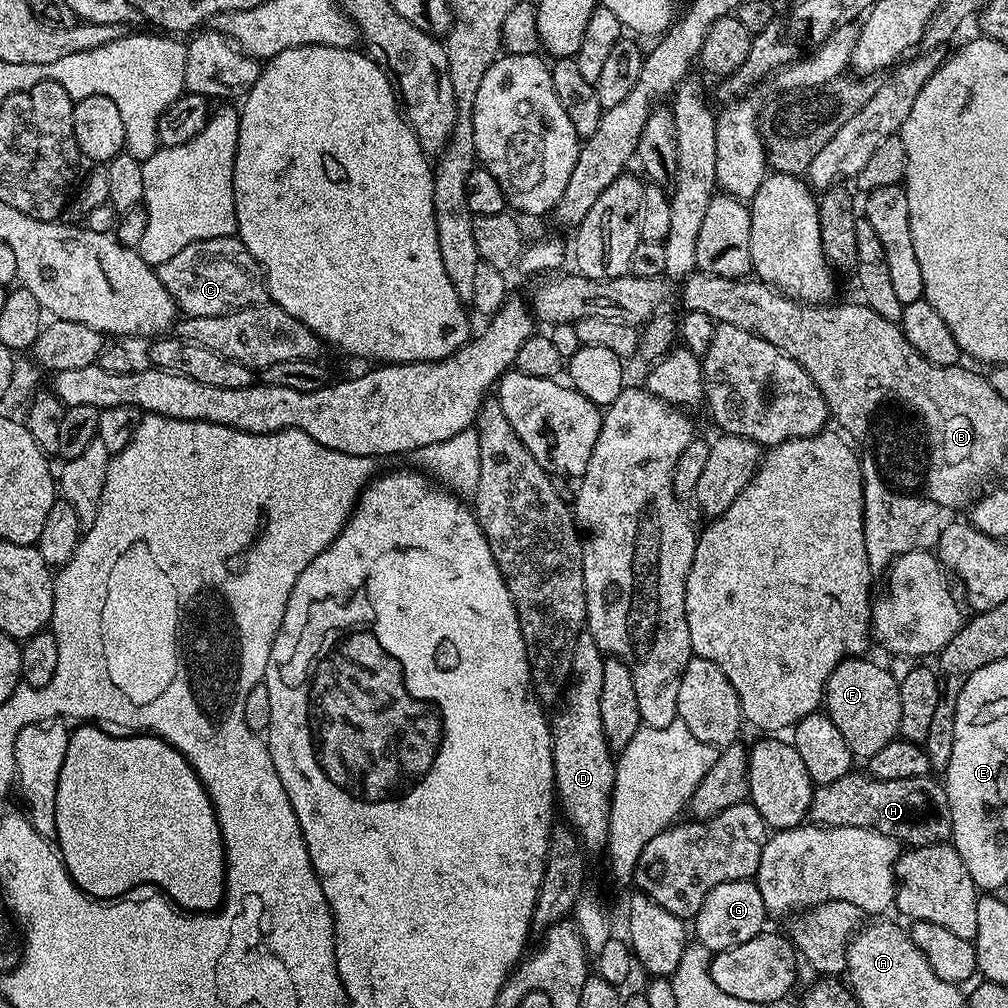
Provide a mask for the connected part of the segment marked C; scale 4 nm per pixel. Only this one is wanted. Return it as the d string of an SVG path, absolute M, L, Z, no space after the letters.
M236 236L194 242L180 248L178 254L166 258L166 262L155 265L155 270L184 316L226 314L239 308L252 308L269 299L264 269Z

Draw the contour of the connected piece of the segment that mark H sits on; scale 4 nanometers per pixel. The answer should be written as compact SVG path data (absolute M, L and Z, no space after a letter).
M863 771L847 772L838 782L819 785L812 793L811 823L826 828L834 826L862 826L878 834L894 838L902 846L921 848L943 844L952 839L952 819L948 790L931 775L922 778L894 778L879 780Z

